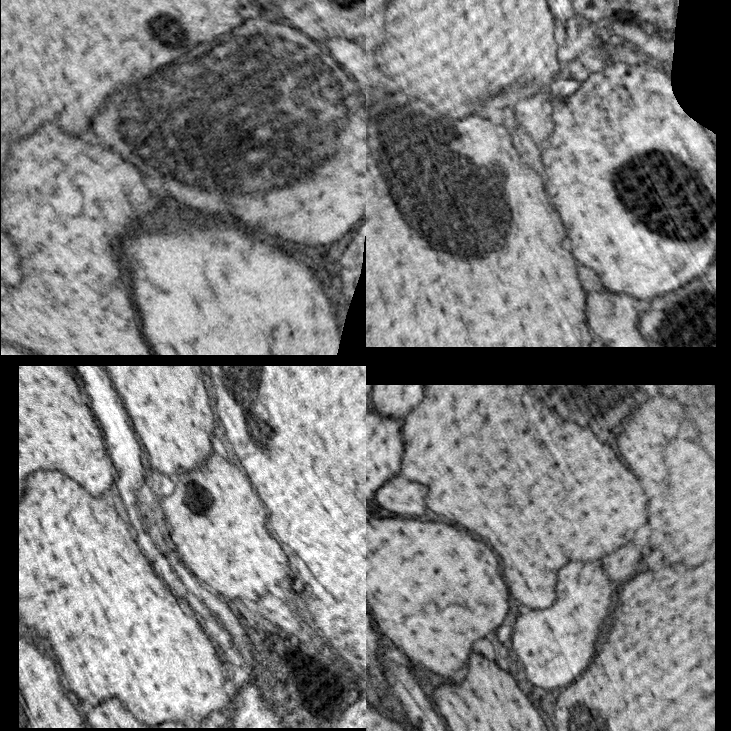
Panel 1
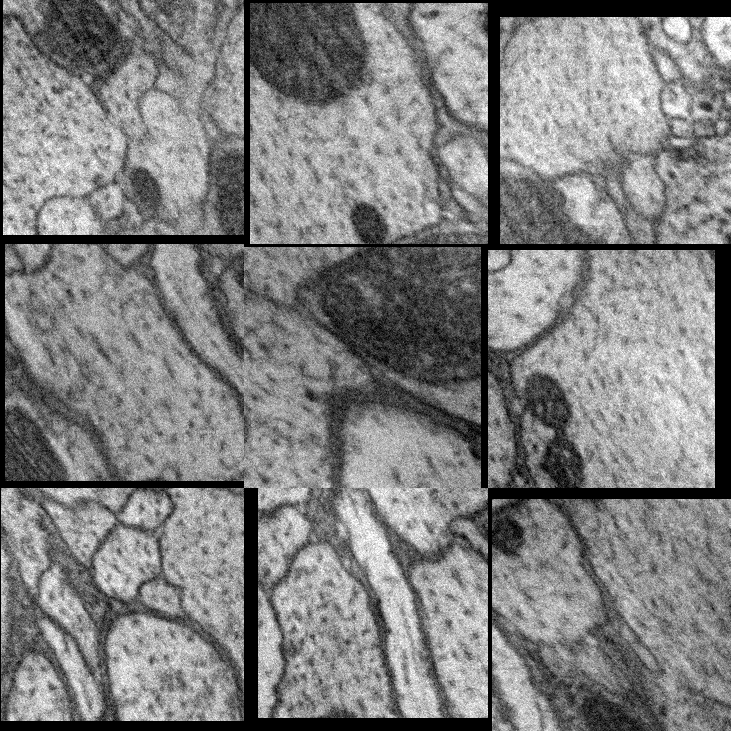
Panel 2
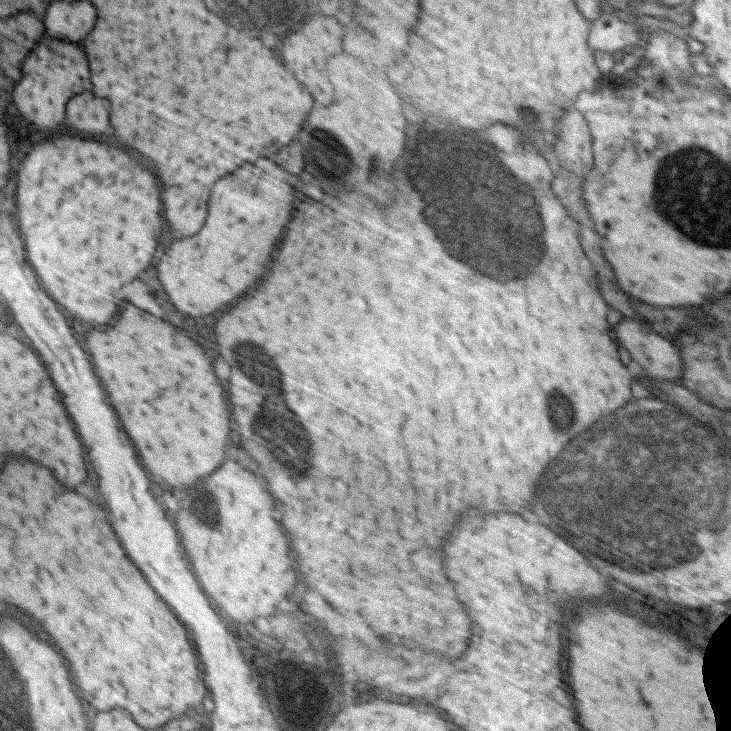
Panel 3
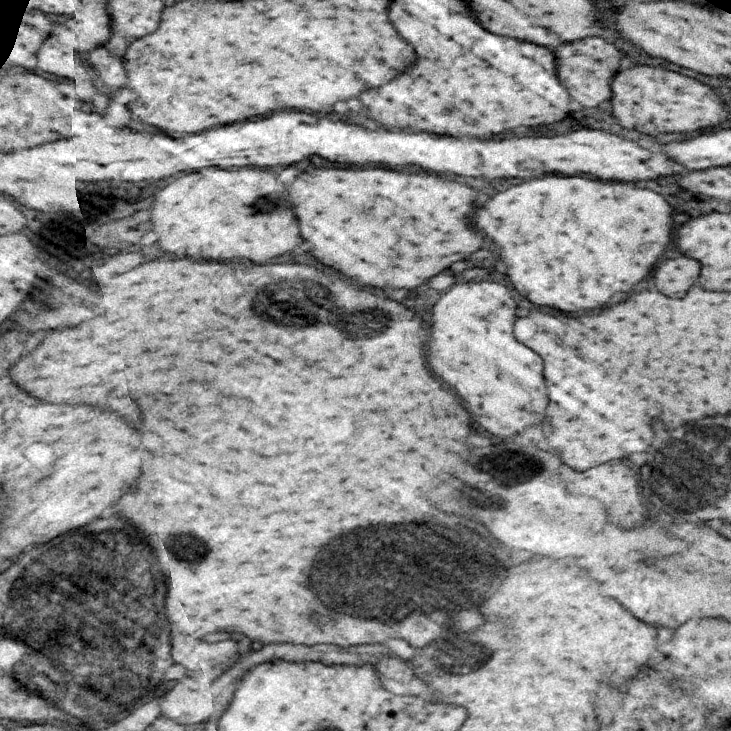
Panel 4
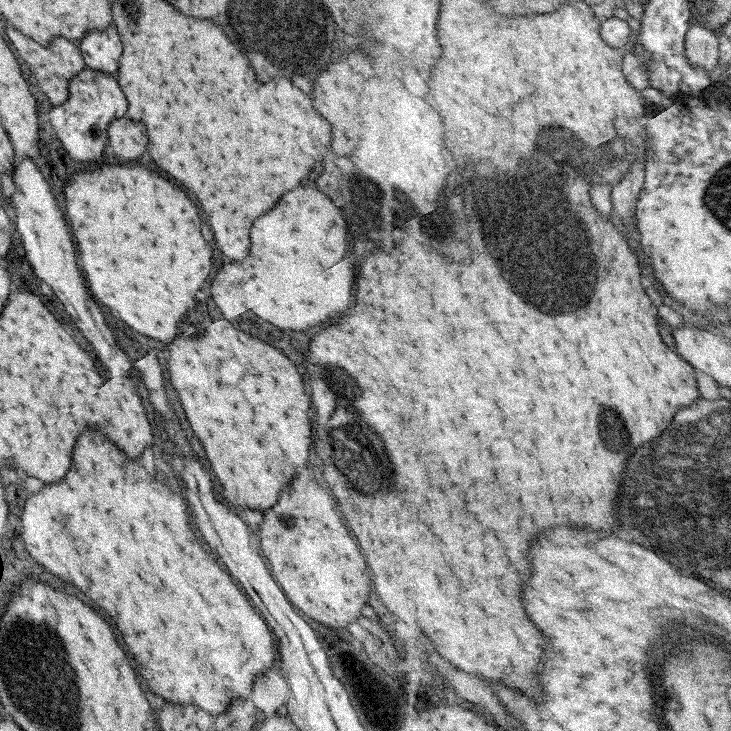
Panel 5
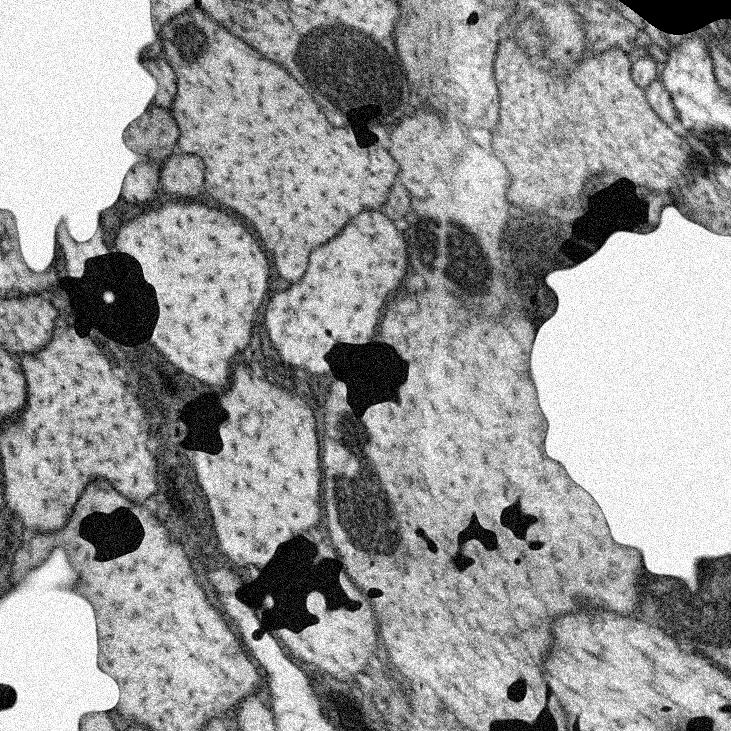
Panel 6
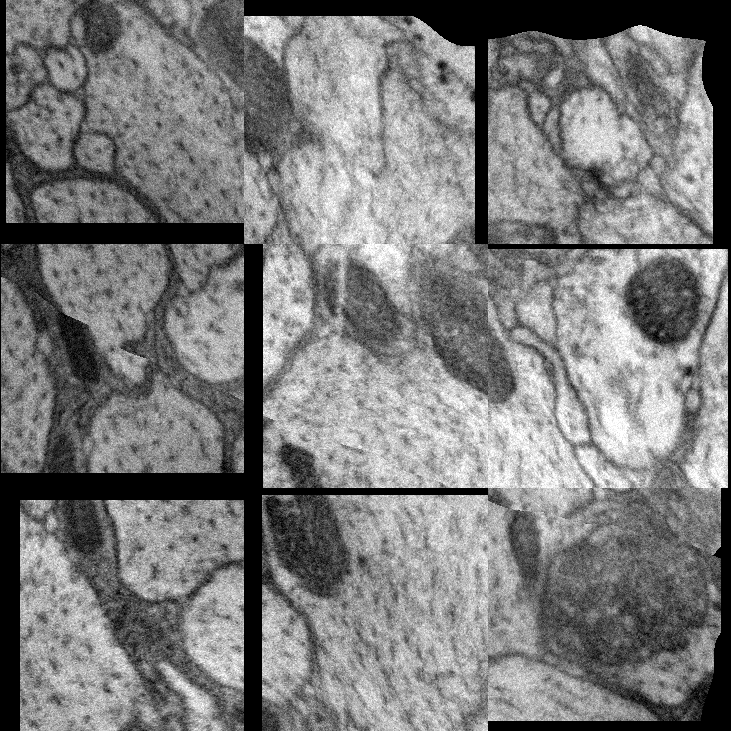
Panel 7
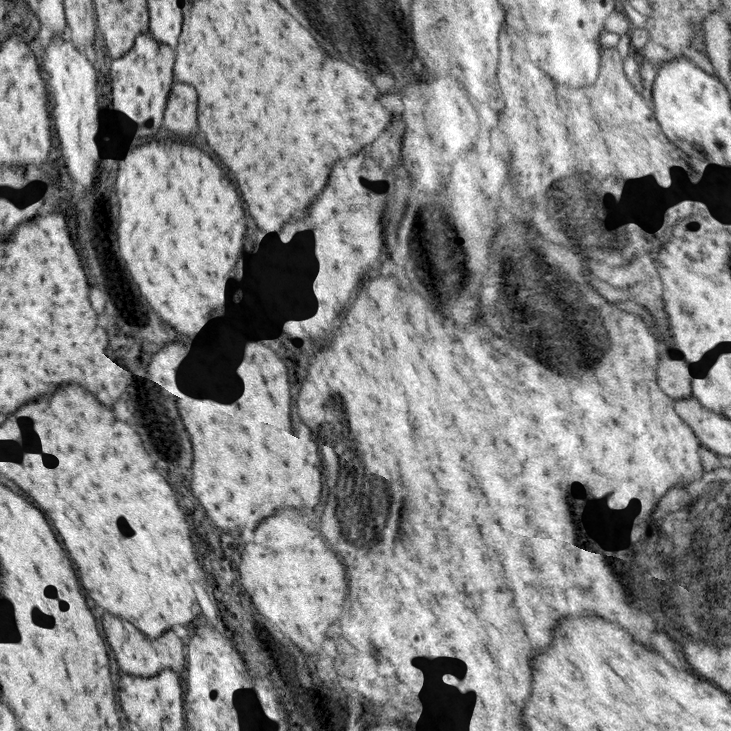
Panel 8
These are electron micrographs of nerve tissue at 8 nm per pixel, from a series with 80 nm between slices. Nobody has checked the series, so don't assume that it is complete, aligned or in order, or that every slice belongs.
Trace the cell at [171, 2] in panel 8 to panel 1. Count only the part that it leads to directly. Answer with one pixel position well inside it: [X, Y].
[397, 390]

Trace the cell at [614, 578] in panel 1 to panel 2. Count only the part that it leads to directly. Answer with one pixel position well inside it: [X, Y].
[108, 200]

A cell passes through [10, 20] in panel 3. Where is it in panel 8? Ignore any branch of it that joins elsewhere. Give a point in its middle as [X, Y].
[120, 22]

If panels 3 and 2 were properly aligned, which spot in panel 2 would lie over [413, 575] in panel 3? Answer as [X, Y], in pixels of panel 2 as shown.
[725, 639]

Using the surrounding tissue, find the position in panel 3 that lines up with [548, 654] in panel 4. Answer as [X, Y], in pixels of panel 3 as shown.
[500, 65]

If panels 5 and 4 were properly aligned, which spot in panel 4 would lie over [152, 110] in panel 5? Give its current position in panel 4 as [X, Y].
[681, 313]

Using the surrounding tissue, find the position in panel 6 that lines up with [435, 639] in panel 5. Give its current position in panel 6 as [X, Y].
[444, 694]

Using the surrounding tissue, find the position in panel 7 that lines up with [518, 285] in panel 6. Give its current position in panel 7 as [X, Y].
[414, 313]

